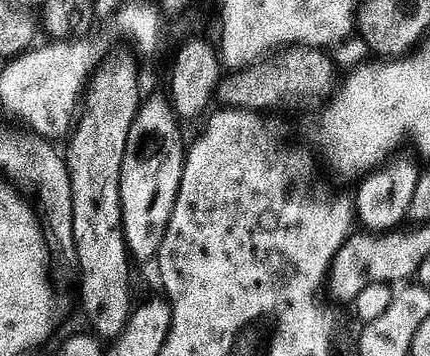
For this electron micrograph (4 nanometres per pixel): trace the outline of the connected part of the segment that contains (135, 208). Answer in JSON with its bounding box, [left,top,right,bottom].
[121,96,187,263]

